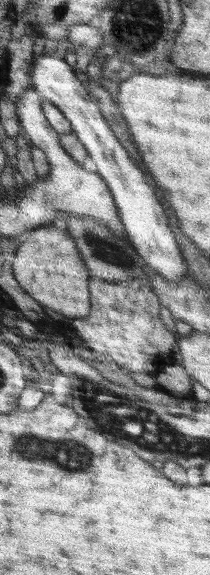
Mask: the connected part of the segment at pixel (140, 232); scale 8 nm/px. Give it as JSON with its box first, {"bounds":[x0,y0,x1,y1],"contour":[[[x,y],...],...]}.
{"bounds":[30,52,188,281],"contour":[[[43,52],[37,58],[32,58],[30,79],[34,83],[34,90],[62,111],[72,127],[72,132],[76,133],[78,140],[86,147],[96,164],[98,175],[106,181],[113,193],[126,236],[139,257],[168,281],[180,281],[184,275],[188,275],[188,265],[182,256],[181,245],[178,244],[174,232],[168,228],[168,216],[164,214],[152,186],[146,182],[142,170],[128,158],[128,152],[116,140],[114,131],[100,114],[101,110],[98,110],[94,100],[90,100],[90,94],[76,75],[72,74],[68,63],[56,53]]]}

